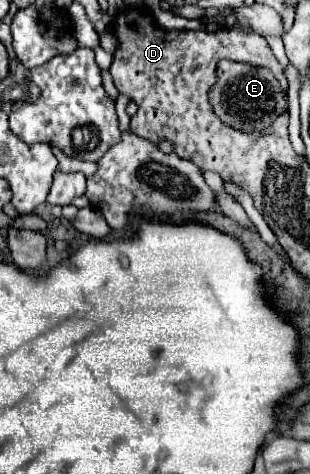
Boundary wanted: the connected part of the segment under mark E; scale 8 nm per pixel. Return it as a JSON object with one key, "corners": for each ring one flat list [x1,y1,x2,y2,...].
{"corners":[[220,60,218,64,218,82,210,90,210,102,224,124,244,132,266,130,286,108,286,100,280,94,280,84,270,70,230,60]]}

